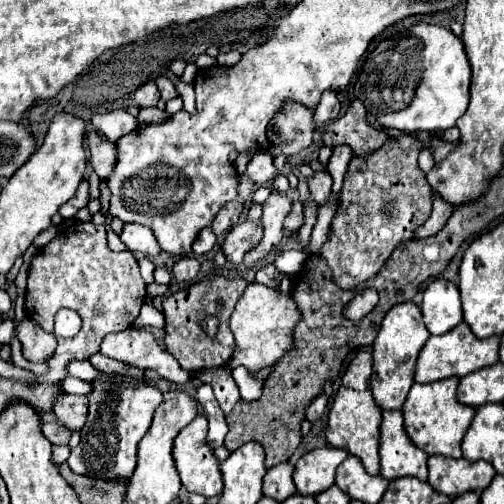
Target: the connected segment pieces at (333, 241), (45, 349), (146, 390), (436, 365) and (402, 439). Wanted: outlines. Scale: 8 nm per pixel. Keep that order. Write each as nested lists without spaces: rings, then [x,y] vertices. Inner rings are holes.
[[[393,136],[389,138],[383,148],[369,156],[353,156],[349,170],[345,174],[345,182],[341,188],[341,208],[337,210],[333,224],[331,224],[331,236],[321,248],[321,258],[325,264],[333,270],[333,280],[343,290],[353,290],[357,284],[367,282],[373,278],[381,266],[387,262],[391,252],[411,240],[415,236],[415,230],[425,224],[425,220],[431,216],[431,186],[425,180],[425,174],[417,166],[417,156],[421,150],[421,142],[411,136]]]
[[[25,318],[19,324],[17,336],[23,346],[23,356],[29,362],[45,362],[45,360],[49,360],[49,356],[53,356],[53,352],[57,348],[55,334],[41,330],[39,324],[33,322],[31,318]]]
[[[99,372],[99,376],[91,382],[91,392],[87,398],[89,412],[87,422],[81,428],[81,442],[79,446],[71,448],[71,456],[67,460],[71,470],[85,476],[101,476],[105,480],[129,480],[137,466],[137,446],[149,430],[153,412],[163,400],[163,392],[155,388],[145,374],[127,376]]]
[[[461,322],[453,330],[441,334],[441,336],[431,336],[427,344],[423,346],[419,360],[417,360],[417,370],[415,370],[415,382],[435,382],[443,380],[449,376],[467,376],[479,368],[491,366],[499,362],[499,336],[491,338],[477,338],[467,322]]]
[[[385,410],[381,422],[381,476],[387,480],[415,476],[427,480],[427,454],[417,448],[405,428],[403,414],[397,410]]]

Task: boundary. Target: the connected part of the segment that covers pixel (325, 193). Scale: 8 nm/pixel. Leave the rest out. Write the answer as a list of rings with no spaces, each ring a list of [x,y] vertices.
[[[315,172],[309,180],[309,190],[319,204],[327,204],[329,196],[331,196],[331,190],[333,190],[332,177],[328,172]]]

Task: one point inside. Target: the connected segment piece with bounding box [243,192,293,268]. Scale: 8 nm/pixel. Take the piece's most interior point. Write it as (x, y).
(276, 207)

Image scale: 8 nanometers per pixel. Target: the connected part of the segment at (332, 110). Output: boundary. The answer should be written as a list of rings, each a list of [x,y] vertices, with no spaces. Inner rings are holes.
[[[325,92],[325,94],[321,96],[319,106],[315,108],[315,114],[313,114],[315,128],[323,128],[327,122],[337,120],[339,110],[341,110],[341,104],[339,104],[335,92]]]

